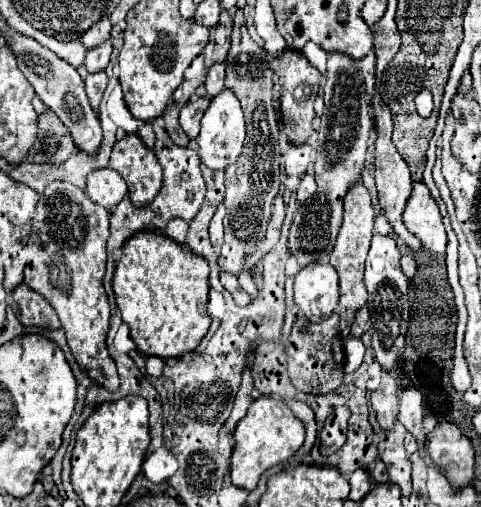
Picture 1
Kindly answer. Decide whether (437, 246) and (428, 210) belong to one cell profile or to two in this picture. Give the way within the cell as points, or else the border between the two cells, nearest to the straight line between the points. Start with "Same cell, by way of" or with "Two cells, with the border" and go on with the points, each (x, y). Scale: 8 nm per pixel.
Same cell, by way of (427, 228)

